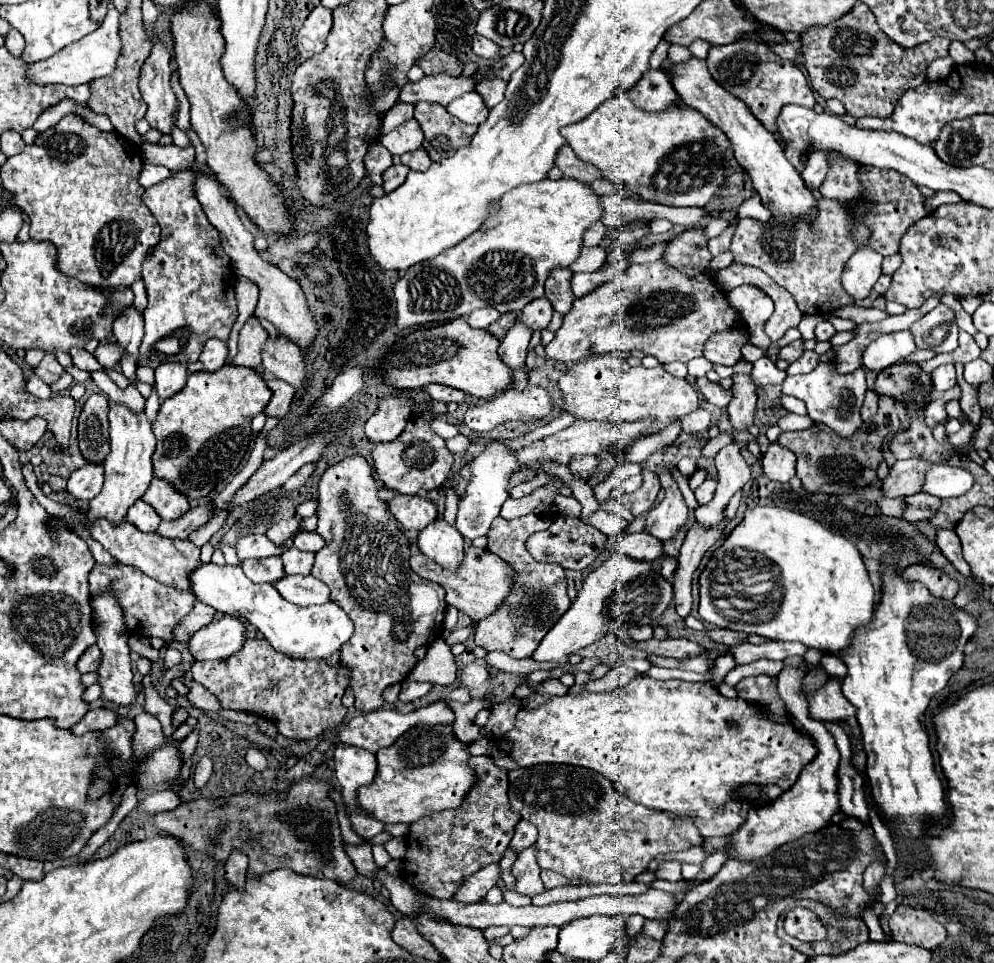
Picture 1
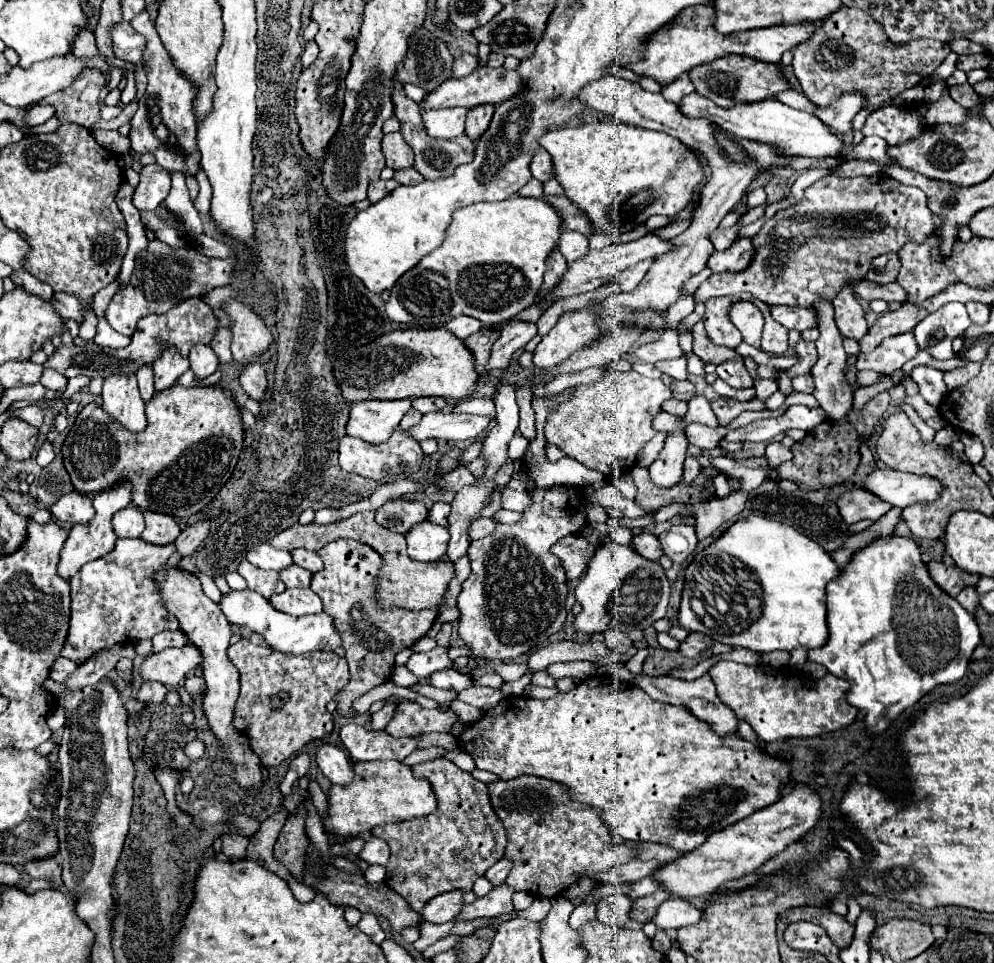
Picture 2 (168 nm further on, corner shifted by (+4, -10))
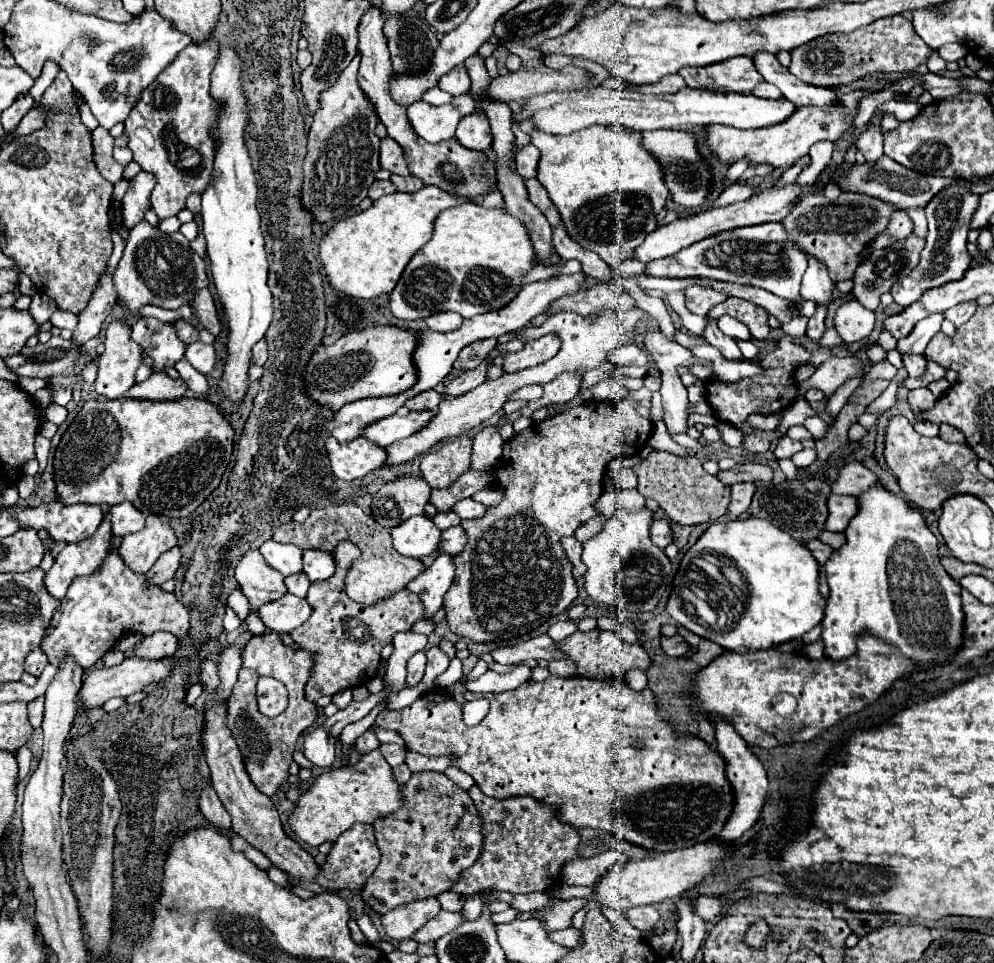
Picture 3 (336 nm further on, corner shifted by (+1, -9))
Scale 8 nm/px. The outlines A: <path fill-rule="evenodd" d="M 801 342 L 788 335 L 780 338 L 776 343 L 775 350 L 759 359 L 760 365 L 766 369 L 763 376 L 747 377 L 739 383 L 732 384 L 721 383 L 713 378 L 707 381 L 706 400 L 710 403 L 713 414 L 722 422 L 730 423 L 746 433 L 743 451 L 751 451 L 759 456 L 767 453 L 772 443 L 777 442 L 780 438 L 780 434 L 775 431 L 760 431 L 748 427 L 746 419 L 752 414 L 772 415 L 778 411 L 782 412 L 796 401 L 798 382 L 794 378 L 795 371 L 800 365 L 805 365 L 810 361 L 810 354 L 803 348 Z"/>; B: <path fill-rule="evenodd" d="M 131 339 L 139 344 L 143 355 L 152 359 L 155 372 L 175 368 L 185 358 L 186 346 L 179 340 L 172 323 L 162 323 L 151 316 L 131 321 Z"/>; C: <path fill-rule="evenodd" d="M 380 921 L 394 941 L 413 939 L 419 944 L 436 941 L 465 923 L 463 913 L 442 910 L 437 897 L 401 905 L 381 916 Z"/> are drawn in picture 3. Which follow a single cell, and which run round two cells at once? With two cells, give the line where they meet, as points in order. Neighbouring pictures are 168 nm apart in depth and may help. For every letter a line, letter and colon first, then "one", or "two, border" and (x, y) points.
A: one
B: one
C: two, border (442, 910), (433, 916), (413, 938)

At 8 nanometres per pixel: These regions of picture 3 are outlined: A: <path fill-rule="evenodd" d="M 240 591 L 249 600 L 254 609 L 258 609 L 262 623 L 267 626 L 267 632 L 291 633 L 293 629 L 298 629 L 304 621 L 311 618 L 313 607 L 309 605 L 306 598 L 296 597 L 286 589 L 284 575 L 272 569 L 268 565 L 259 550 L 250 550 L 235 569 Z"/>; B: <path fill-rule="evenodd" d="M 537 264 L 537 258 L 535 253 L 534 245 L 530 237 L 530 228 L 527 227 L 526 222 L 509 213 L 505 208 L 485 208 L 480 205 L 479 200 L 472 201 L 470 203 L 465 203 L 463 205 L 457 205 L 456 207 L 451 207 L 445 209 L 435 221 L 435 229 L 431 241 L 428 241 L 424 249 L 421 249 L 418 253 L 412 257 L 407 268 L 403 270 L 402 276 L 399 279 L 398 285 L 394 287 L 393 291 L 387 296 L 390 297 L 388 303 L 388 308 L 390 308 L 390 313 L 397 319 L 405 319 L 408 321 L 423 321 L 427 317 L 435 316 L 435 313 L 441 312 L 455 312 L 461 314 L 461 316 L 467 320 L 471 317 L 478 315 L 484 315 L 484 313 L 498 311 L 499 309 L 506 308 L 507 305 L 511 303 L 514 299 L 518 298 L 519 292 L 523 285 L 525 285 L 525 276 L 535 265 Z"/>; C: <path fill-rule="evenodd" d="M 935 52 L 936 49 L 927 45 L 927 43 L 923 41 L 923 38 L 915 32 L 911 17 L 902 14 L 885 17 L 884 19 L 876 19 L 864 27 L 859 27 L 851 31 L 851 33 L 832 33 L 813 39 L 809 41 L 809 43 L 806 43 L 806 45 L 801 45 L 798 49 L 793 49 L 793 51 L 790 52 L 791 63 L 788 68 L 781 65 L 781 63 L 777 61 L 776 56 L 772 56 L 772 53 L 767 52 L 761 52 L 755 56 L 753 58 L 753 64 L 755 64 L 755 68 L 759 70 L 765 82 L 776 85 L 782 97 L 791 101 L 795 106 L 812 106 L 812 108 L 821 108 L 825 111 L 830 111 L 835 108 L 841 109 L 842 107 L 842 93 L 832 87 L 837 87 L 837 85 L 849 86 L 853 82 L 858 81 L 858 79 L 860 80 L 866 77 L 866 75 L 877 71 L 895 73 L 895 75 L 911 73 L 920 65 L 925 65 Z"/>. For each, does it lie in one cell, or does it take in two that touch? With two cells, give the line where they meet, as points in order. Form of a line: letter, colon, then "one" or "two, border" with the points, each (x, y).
A: two, border (287, 592), (279, 598), (266, 602), (257, 608)
B: one
C: two, border (787, 68), (805, 82), (831, 87)

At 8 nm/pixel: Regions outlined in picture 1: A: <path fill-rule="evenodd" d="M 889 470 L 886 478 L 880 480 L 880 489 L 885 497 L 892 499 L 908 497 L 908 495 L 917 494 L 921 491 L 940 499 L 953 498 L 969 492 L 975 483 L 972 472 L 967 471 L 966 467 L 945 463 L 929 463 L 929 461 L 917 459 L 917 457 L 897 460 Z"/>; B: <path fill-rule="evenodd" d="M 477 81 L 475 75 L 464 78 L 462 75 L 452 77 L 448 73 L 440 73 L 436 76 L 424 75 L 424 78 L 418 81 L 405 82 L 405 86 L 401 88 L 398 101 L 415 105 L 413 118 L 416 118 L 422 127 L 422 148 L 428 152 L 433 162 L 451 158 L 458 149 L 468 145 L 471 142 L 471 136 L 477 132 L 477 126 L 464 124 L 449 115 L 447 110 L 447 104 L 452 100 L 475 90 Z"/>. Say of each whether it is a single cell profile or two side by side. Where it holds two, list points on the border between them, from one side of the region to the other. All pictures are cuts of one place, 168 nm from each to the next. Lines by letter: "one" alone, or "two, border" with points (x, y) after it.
A: two, border (935, 464), (924, 473), (924, 482), (920, 486), (921, 490)
B: two, border (415, 105), (418, 101), (422, 100), (446, 105)

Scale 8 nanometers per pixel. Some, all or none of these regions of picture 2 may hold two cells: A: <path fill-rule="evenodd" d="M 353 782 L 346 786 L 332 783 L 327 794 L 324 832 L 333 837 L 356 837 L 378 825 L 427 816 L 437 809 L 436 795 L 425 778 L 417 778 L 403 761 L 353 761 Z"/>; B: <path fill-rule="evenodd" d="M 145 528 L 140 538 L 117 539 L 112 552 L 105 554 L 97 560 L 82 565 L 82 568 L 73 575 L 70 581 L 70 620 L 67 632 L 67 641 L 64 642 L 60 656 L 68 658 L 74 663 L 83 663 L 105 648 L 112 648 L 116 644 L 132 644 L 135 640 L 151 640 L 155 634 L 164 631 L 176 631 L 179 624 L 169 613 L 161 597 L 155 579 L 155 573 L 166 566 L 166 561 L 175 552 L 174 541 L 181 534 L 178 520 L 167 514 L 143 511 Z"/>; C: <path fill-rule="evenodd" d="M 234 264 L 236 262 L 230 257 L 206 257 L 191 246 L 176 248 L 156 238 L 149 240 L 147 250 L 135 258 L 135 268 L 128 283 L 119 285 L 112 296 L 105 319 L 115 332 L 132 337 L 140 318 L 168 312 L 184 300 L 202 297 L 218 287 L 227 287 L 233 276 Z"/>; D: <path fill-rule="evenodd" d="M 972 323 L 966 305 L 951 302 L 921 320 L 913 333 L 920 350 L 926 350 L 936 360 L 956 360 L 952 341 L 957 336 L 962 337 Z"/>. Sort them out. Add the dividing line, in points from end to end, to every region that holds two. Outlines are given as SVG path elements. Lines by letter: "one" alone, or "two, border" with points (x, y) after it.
A: one
B: two, border (140, 539), (158, 545), (172, 543)
C: one
D: one

